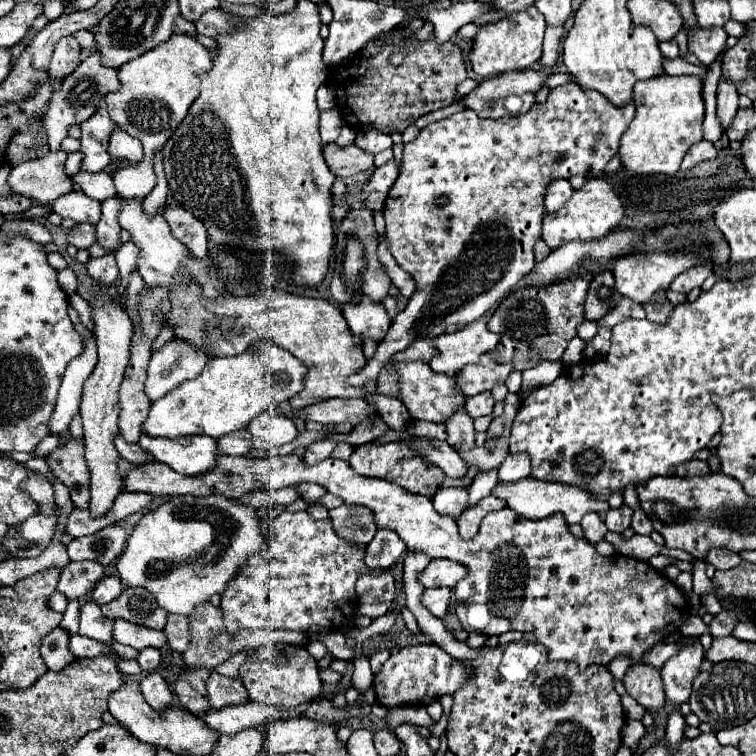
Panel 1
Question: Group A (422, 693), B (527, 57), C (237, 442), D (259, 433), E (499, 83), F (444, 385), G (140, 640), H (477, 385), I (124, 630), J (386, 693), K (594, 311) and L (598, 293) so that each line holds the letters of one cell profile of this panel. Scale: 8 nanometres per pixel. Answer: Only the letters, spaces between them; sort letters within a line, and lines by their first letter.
A J
B
C
D
E
F
G I
H
K L

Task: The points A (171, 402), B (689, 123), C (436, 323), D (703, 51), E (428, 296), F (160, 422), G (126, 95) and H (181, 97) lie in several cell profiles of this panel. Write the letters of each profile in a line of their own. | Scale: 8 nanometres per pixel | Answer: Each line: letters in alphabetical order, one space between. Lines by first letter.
A F
B
C E
D
G H

